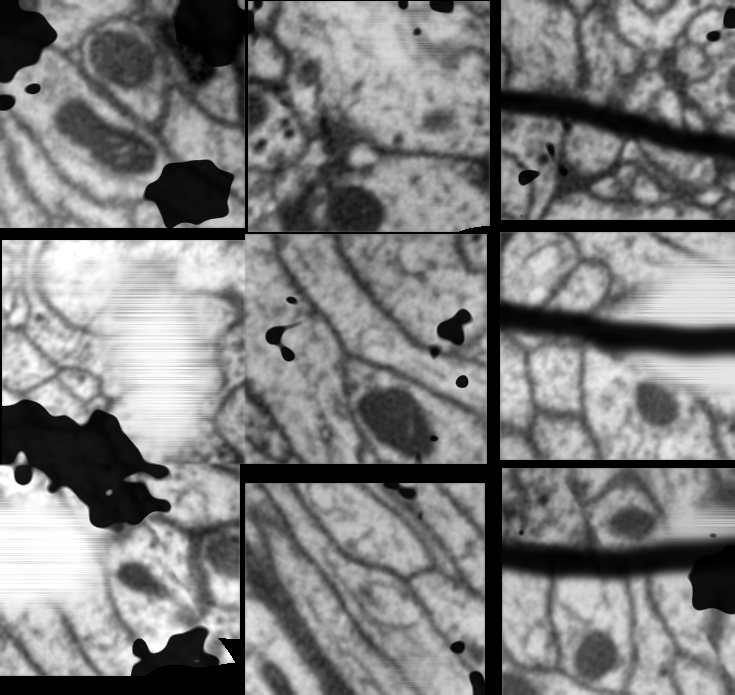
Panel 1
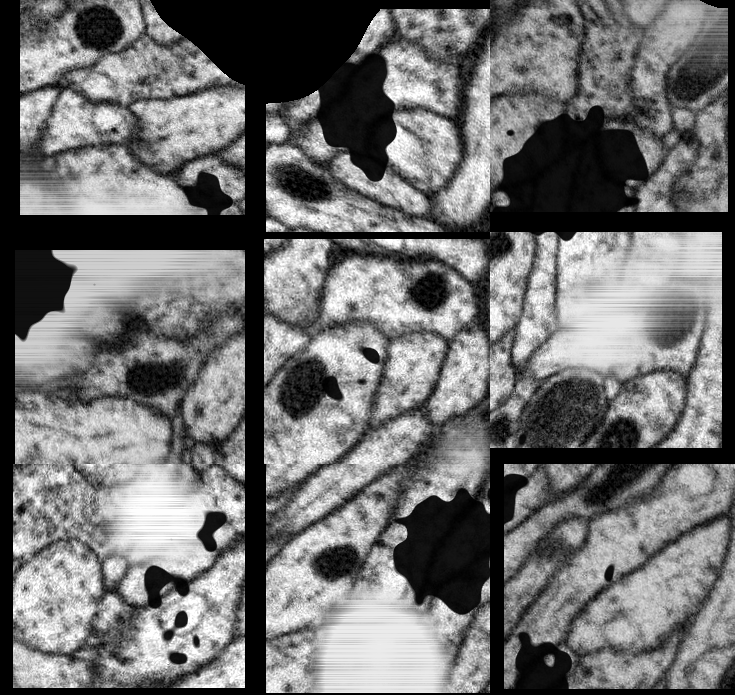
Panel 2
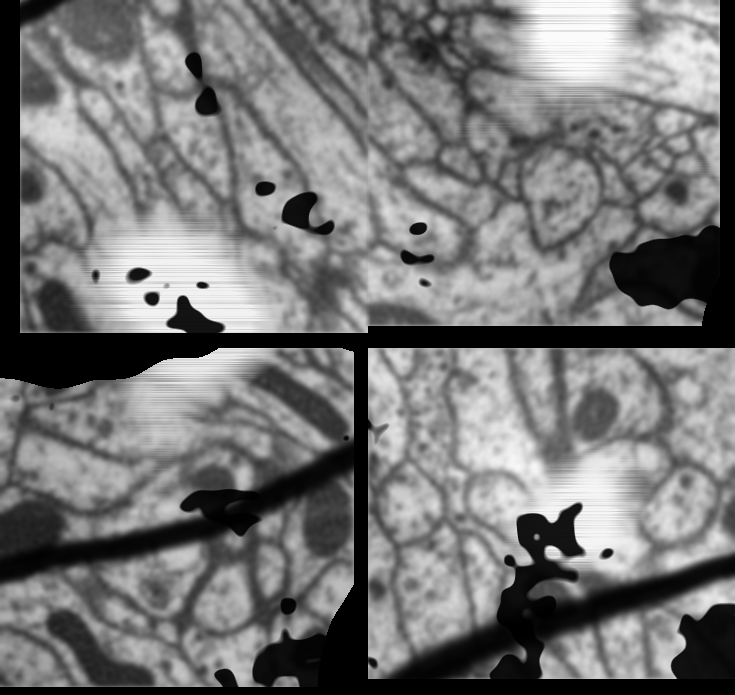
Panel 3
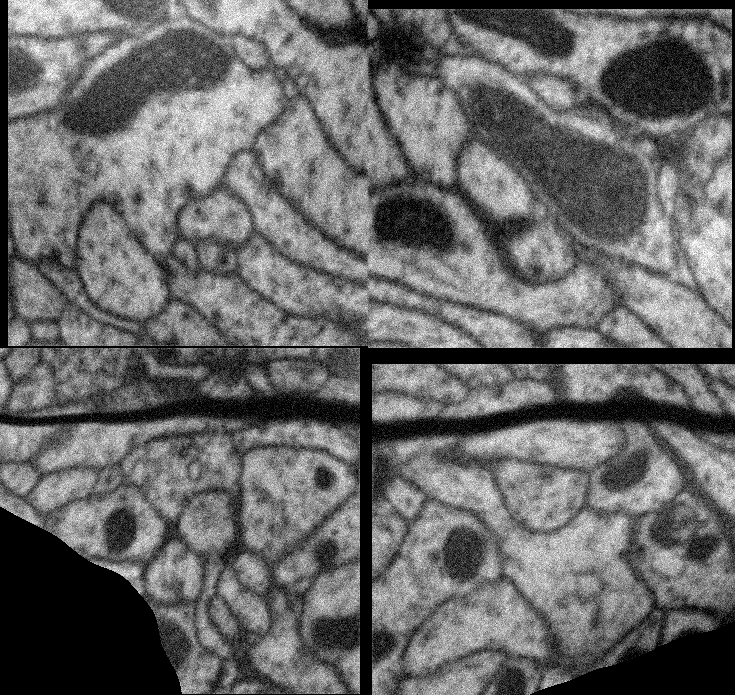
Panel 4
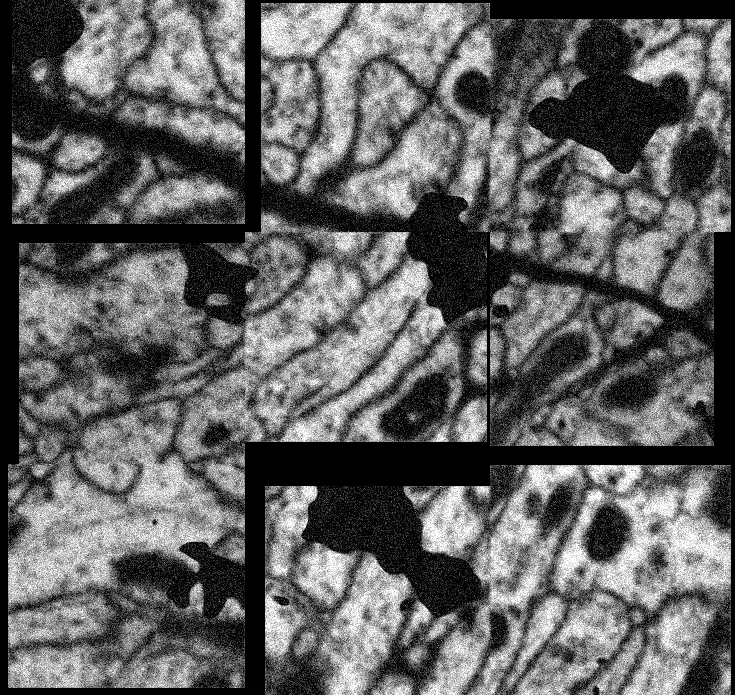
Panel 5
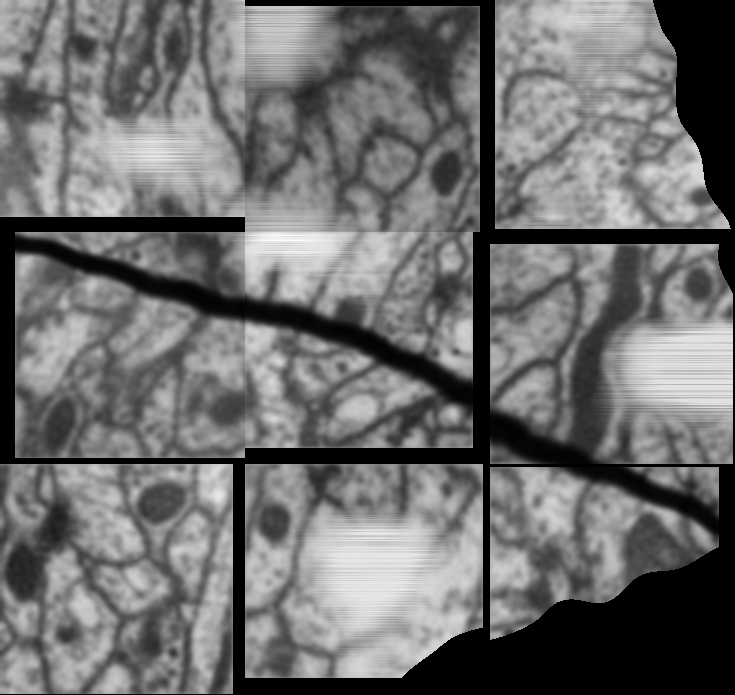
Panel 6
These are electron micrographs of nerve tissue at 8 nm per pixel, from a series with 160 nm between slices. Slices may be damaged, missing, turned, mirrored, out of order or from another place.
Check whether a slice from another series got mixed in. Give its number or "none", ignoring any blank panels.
none

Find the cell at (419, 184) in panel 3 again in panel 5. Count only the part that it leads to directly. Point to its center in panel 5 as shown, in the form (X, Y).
(239, 486)

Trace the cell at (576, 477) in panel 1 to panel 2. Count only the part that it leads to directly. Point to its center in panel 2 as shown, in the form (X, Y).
(537, 54)

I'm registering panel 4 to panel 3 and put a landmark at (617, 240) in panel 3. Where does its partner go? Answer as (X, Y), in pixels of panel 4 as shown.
(31, 224)

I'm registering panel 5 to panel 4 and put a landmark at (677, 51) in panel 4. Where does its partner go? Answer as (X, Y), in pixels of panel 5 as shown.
(646, 408)

